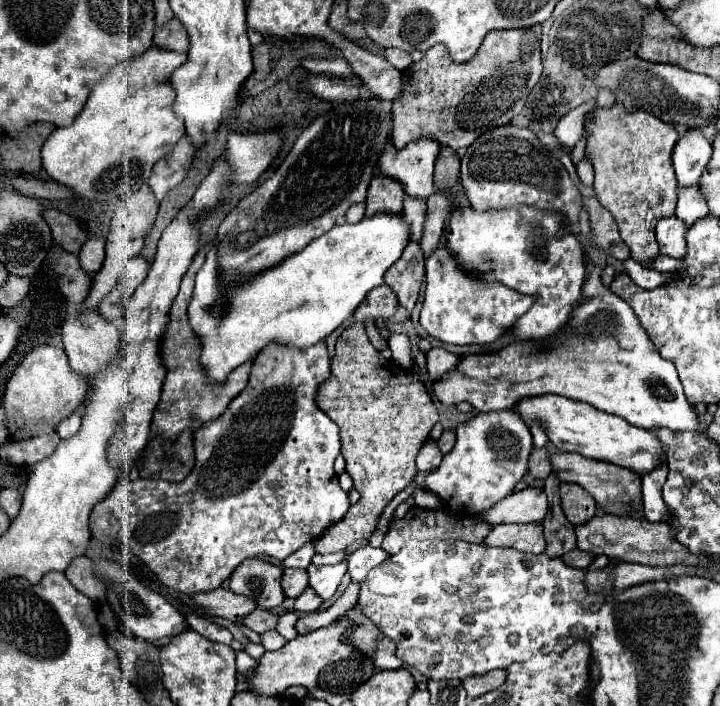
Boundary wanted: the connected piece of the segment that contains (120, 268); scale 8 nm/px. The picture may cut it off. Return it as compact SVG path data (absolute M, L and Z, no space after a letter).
M142 184L136 192L132 192L132 196L128 196L126 200L120 202L118 206L118 212L110 224L110 234L108 234L108 242L106 242L106 260L104 260L104 268L96 274L94 278L94 286L86 298L86 302L82 304L84 310L88 308L98 308L98 302L114 288L118 276L124 272L124 264L136 256L140 250L142 250L142 244L144 244L144 228L154 222L156 218L156 210L158 210L158 204L150 192L150 188L146 184Z

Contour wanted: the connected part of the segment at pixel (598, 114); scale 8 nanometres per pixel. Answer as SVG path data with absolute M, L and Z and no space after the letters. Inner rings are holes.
M624 104L596 108L590 112L590 122L586 122L586 160L594 166L596 198L614 216L620 236L630 248L630 256L646 268L652 268L652 262L660 256L658 242L654 238L654 228L658 220L672 216L676 208L678 182L672 168L672 148L678 142L678 138L680 134L672 124L666 124L648 112L628 112Z

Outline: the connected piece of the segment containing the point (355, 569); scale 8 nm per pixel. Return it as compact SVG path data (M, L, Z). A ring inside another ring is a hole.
M370 544L358 548L356 552L350 554L348 558L348 572L352 576L354 584L362 584L372 568L382 564L388 558L388 554L382 548L374 548Z

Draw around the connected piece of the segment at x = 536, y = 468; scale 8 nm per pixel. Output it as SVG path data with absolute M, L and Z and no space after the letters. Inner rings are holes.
M538 448L538 450L534 450L534 452L530 454L528 466L530 466L530 474L532 474L532 476L544 480L544 478L552 472L552 464L550 464L550 460L548 460L548 454L550 454L548 448Z

